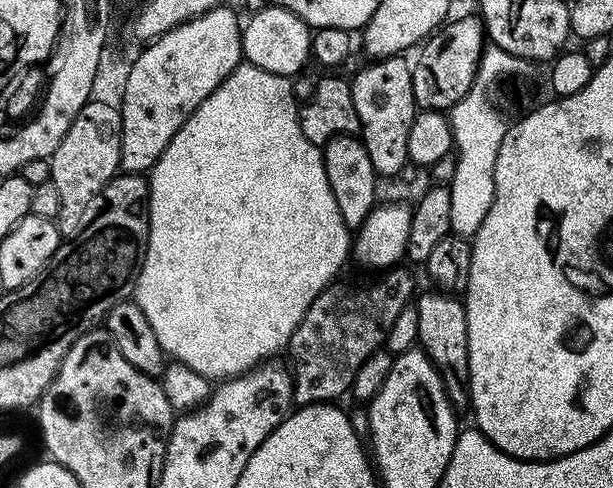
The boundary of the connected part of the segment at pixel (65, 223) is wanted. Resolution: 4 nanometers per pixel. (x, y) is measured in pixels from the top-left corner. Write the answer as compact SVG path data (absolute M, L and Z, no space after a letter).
M90 101L71 122L49 162L48 178L59 189L56 224L62 240L74 239L95 217L89 206L102 198L105 186L118 174L121 165L121 113L109 103Z

